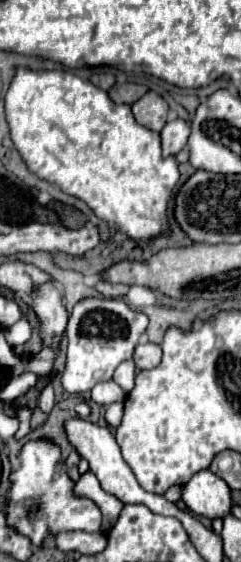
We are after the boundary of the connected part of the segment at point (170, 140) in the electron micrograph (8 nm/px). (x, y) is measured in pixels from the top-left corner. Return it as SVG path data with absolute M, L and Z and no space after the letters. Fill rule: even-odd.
M175 118L167 122L167 126L161 130L161 146L163 146L163 156L177 156L189 138L189 124L181 118Z

